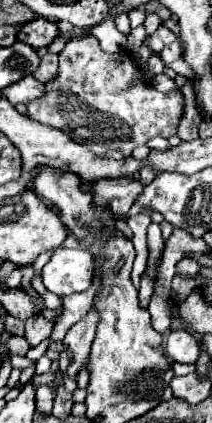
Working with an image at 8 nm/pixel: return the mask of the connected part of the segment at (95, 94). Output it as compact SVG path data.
M88 34L70 38L58 54L58 60L58 74L44 86L44 96L26 104L28 118L64 130L74 142L80 142L98 156L114 160L132 156L136 146L156 136L170 138L176 134L184 108L182 92L162 94L148 82L142 82L142 72L130 52L108 54L100 48L100 42Z

